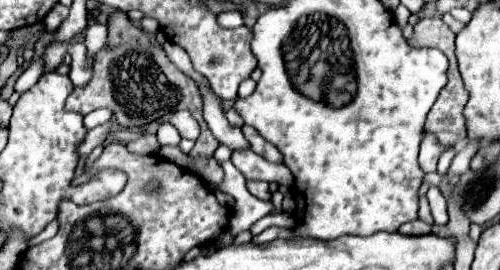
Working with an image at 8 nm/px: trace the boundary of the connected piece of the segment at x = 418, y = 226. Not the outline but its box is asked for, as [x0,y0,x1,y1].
[399,220,431,236]

